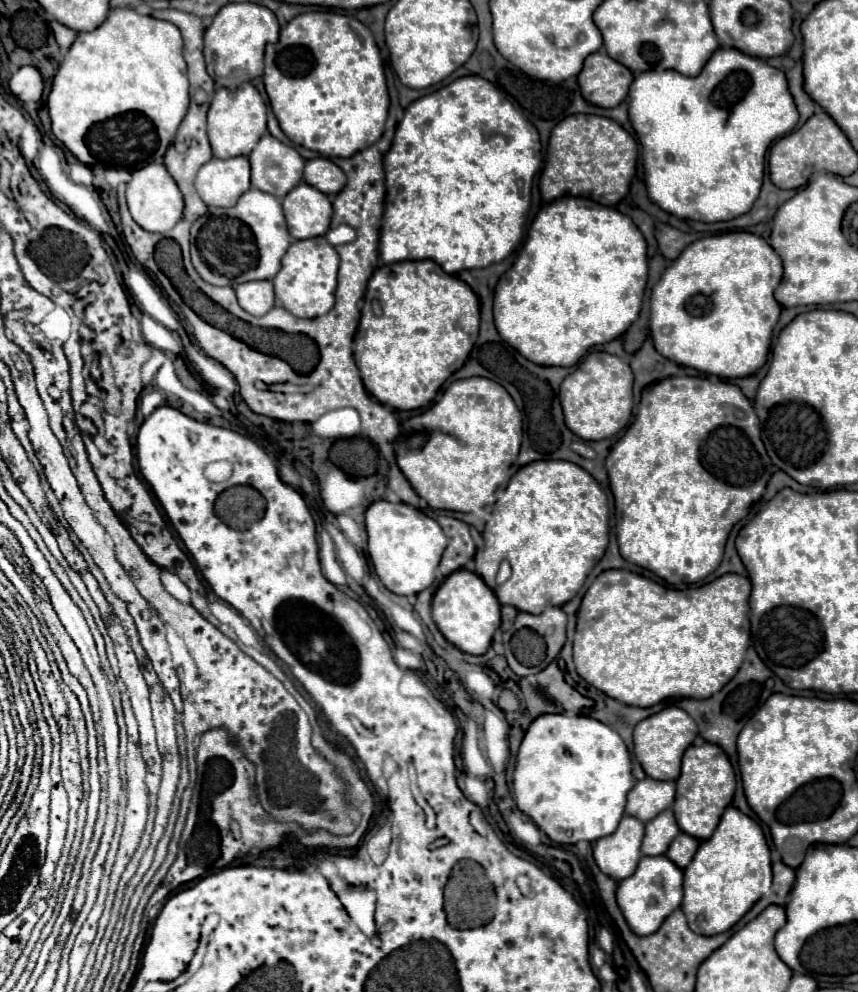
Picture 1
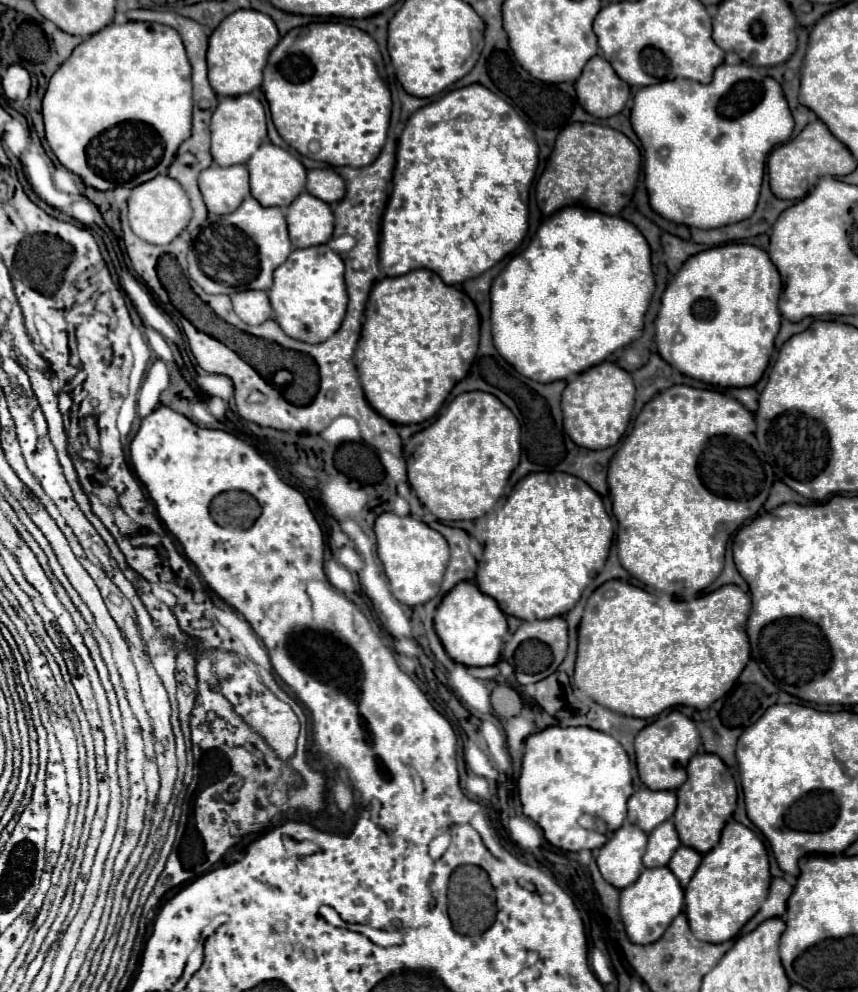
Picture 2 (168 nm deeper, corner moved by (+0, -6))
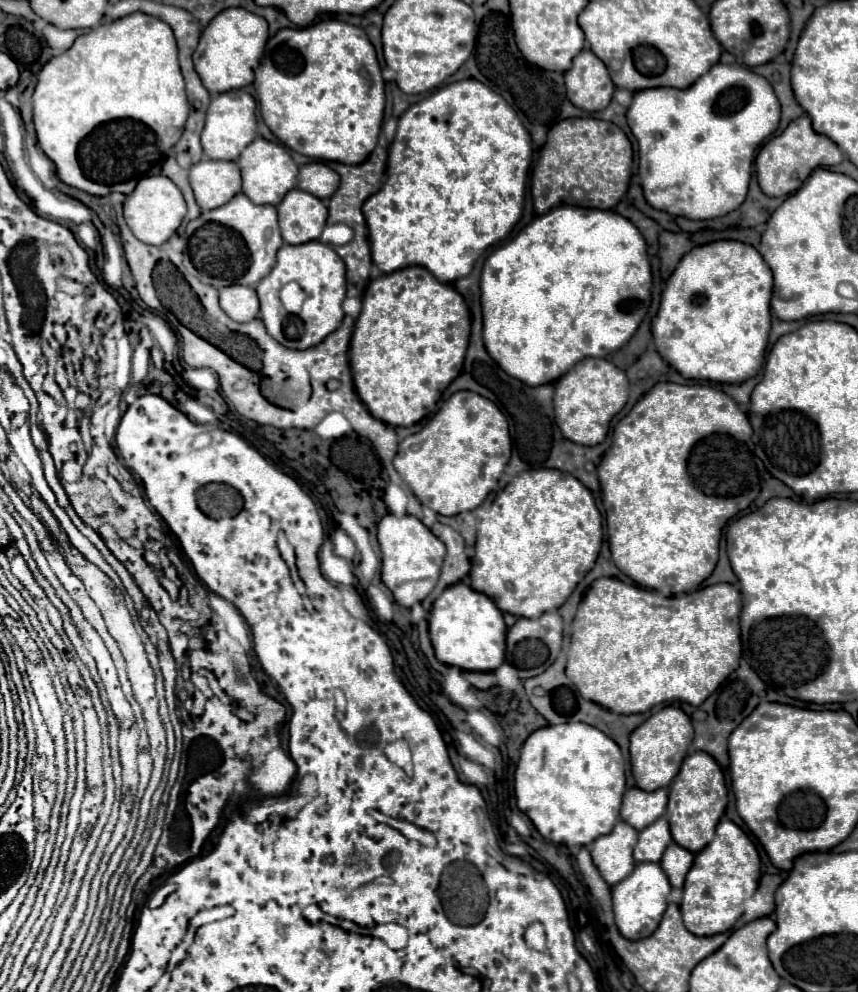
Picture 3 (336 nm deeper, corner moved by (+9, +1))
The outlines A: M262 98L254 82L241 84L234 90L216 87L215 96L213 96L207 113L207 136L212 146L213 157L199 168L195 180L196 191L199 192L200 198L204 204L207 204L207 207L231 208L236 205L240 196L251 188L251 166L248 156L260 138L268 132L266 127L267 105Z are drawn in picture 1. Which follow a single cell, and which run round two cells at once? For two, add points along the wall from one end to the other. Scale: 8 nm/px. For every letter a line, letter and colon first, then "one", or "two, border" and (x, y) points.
A: two, border (213, 157), (227, 158), (235, 155), (245, 155), (247, 157)

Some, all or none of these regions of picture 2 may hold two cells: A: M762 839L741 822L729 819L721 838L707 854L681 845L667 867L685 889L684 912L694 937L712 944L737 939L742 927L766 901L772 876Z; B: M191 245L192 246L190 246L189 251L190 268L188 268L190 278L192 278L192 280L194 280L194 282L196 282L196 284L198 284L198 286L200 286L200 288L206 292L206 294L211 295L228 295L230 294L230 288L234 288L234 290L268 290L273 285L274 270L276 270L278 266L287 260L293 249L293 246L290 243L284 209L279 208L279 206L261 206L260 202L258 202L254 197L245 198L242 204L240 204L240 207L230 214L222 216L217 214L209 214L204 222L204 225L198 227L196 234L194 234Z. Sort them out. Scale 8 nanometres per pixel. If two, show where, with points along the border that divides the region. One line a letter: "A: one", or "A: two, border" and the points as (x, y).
A: two, border (703, 854), (695, 871), (684, 887)
B: one

